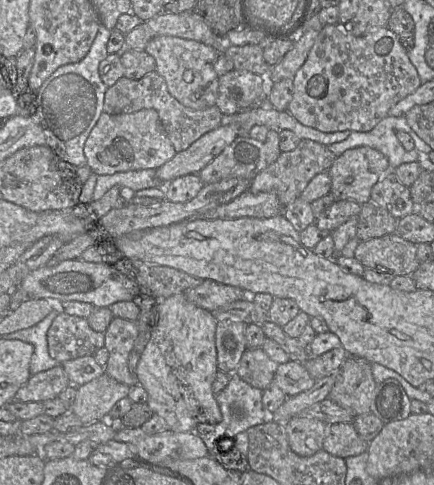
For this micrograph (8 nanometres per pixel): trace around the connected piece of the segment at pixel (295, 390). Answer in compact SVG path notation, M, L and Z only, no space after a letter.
M293 360L279 364L274 378L274 382L288 397L310 389L315 381L303 363Z

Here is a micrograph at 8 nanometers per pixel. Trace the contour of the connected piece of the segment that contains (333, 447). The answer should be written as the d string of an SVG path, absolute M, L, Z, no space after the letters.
M352 422L329 425L323 449L328 453L346 459L358 456L368 450L369 442L360 437Z

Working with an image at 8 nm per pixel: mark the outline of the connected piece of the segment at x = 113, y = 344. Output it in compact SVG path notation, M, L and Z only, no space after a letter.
M115 317L104 332L104 348L109 356L104 373L129 387L138 384L135 374L131 373L128 366L137 336L137 322Z

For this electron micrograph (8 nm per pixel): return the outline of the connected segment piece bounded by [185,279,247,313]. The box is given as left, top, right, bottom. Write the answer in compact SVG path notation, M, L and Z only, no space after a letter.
M204 279L201 285L185 293L188 301L209 312L216 312L232 302L243 299L246 292L238 287Z

